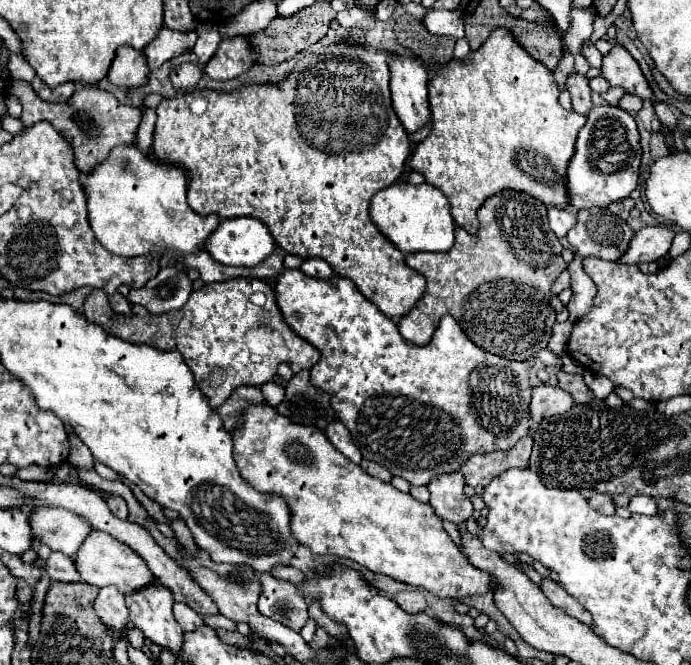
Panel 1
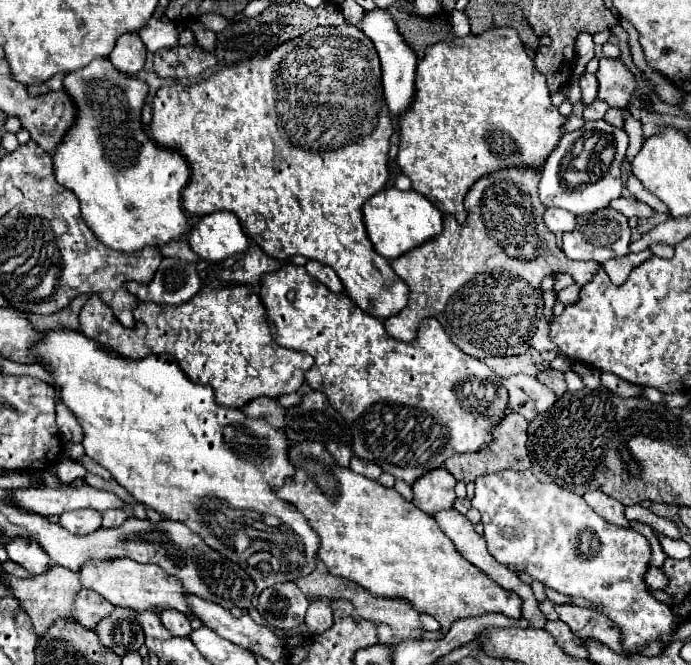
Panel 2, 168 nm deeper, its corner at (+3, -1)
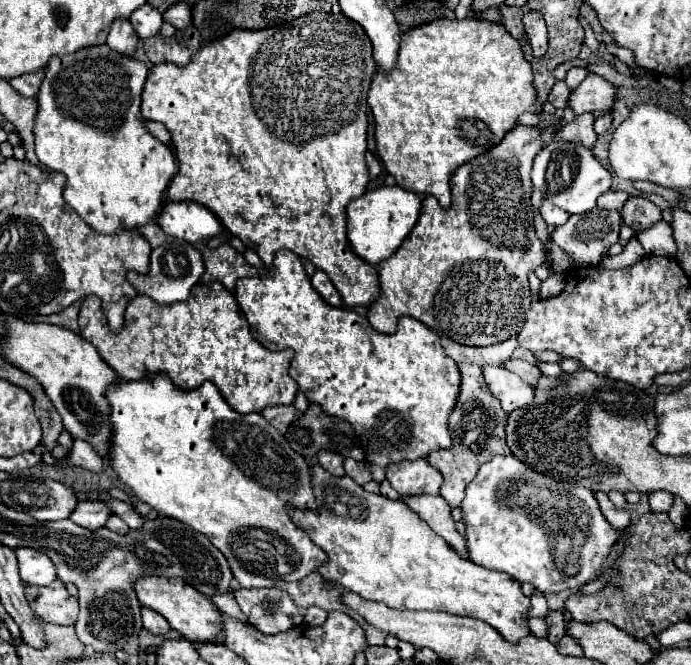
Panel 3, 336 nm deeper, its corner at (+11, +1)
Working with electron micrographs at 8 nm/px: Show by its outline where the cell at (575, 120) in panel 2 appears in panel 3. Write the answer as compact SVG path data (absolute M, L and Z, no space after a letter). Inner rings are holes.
M516 126L512 132L508 132L502 144L454 172L452 206L448 210L440 208L436 198L424 198L420 220L408 234L408 240L404 240L392 258L386 258L378 264L382 296L370 306L368 312L372 328L392 334L396 332L396 324L402 316L412 316L440 336L464 346L492 346L518 336L526 318L526 310L530 308L528 274L540 266L546 256L544 246L534 232L530 204L530 172L534 156L542 150L542 144L542 128Z

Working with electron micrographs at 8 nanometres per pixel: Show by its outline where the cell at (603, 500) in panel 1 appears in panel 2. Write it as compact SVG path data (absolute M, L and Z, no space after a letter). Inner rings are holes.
M586 492L584 494L584 500L586 500L586 504L594 510L594 512L598 512L602 518L606 518L610 524L616 524L616 526L620 526L620 528L630 528L630 522L626 520L626 516L624 516L624 506L618 502L618 500L614 500L614 498L610 498L608 494L604 494L604 492Z

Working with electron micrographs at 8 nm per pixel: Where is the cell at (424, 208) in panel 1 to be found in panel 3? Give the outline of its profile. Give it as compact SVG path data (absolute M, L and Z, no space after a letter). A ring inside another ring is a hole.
M380 186L376 190L368 190L366 194L362 194L360 198L352 200L346 206L348 238L352 250L370 264L378 264L384 258L390 258L416 226L420 210L422 210L422 196L406 192L400 186Z

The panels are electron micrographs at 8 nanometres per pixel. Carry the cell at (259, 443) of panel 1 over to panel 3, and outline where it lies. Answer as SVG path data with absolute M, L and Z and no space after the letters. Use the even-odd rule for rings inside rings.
M318 462L310 466L310 480L318 508L294 508L292 516L310 540L328 554L328 560L318 568L322 578L362 596L364 600L384 602L394 610L432 610L480 618L496 628L508 642L518 642L530 634L528 624L524 622L530 608L530 598L522 594L520 582L508 578L506 574L486 570L472 560L464 560L416 512L412 512L404 500L390 500L382 494L370 494L350 476L334 476Z

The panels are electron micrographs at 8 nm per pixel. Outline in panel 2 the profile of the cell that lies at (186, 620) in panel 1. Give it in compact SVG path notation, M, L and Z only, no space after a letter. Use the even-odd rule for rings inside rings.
M164 610L160 612L160 622L174 634L174 636L190 636L190 620L178 610Z

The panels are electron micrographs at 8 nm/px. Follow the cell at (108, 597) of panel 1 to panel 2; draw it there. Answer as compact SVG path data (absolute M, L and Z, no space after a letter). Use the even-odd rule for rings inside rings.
M88 588L78 590L78 594L74 596L72 618L78 624L82 624L84 628L96 626L110 612L112 612L112 604L106 598L100 598L100 594L96 594L96 592L88 590Z

